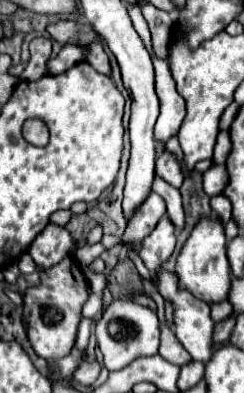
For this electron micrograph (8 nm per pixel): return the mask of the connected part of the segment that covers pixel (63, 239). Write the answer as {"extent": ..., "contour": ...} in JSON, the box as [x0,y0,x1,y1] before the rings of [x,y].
{"extent":[29,225,77,269],"contour":[[[47,225],[31,243],[29,251],[33,251],[33,259],[37,263],[37,269],[49,269],[63,261],[67,255],[73,257],[77,251],[77,245],[69,231],[63,227]]]}

